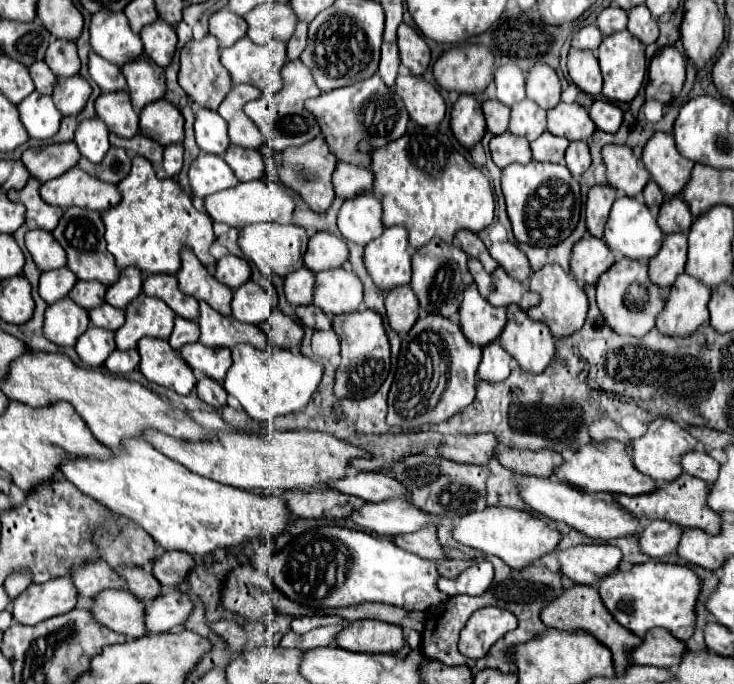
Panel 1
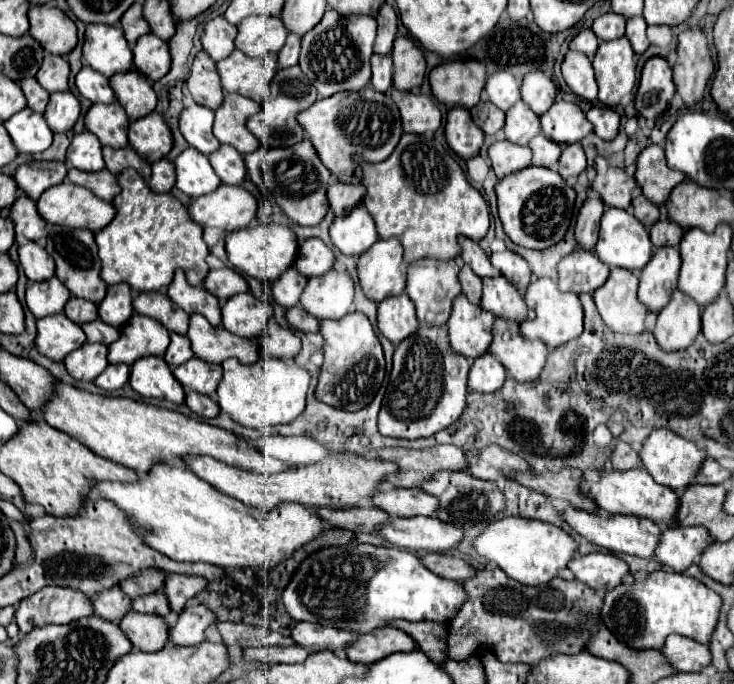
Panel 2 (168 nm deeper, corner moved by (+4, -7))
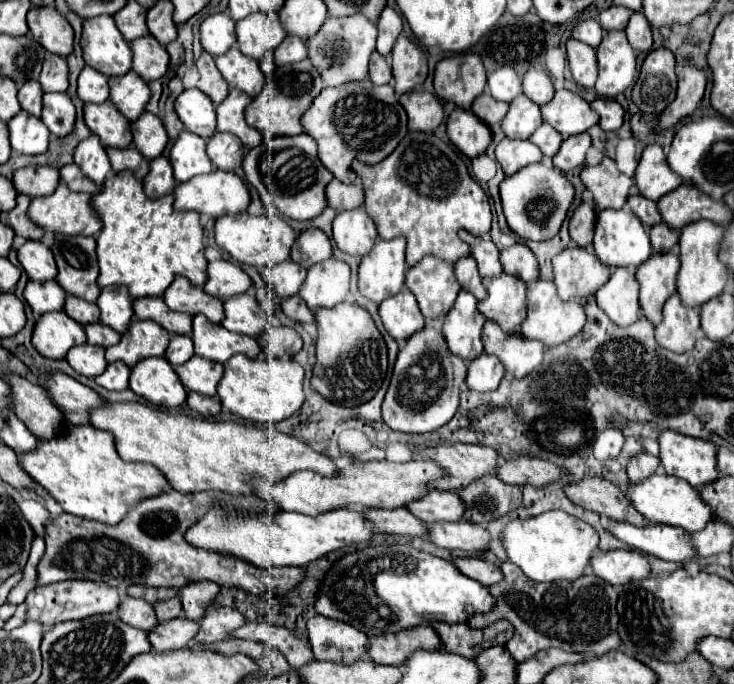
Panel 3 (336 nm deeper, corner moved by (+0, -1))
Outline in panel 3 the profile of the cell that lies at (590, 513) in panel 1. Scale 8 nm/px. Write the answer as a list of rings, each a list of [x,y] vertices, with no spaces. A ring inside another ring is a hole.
[[[610,522],[608,532],[634,550],[640,550],[662,560],[682,562],[694,558],[696,552],[690,544],[690,534],[668,524],[646,524],[634,526],[630,522]]]

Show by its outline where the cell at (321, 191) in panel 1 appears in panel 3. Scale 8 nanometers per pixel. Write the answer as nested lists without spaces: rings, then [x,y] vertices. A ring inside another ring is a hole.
[[[308,134],[292,138],[270,138],[264,142],[266,152],[262,156],[262,180],[274,198],[276,208],[294,220],[312,220],[322,214],[326,204],[326,184],[334,178],[332,172],[320,162],[316,142]]]

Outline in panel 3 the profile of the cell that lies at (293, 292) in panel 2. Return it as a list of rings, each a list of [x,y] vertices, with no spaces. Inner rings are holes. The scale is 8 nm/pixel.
[[[288,260],[282,264],[276,264],[272,268],[266,268],[262,272],[266,284],[280,296],[280,298],[288,298],[288,296],[296,296],[300,286],[304,284],[306,278],[306,268],[302,268],[300,264]]]

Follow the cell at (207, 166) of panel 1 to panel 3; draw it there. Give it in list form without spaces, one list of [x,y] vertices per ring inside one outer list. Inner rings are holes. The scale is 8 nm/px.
[[[184,130],[180,134],[180,138],[176,140],[176,144],[170,150],[170,162],[174,168],[174,178],[178,182],[188,182],[194,176],[216,170],[208,158],[204,146],[206,146],[206,142],[196,134],[192,134],[188,130]]]

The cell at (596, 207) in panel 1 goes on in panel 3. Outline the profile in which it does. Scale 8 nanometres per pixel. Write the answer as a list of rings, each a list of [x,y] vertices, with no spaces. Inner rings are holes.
[[[582,202],[570,218],[570,238],[578,246],[586,248],[592,244],[594,228],[596,228],[596,204],[594,202]]]

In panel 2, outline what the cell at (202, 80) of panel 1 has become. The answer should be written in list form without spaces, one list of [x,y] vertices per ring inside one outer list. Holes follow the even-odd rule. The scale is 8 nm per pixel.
[[[200,50],[192,62],[190,76],[186,80],[186,88],[190,96],[194,98],[194,102],[202,106],[216,110],[222,104],[224,94],[220,88],[220,76],[216,72],[214,60],[204,50]]]

